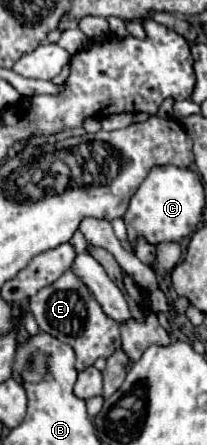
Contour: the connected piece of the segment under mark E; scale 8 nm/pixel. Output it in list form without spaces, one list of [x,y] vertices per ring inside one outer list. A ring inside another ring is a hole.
[[[72,269],[64,271],[60,279],[56,279],[50,287],[44,287],[30,299],[30,311],[38,323],[38,327],[62,343],[68,343],[76,353],[76,371],[84,371],[94,365],[96,359],[108,359],[116,349],[120,349],[120,329],[114,319],[108,319],[90,293],[90,289],[74,275]]]

